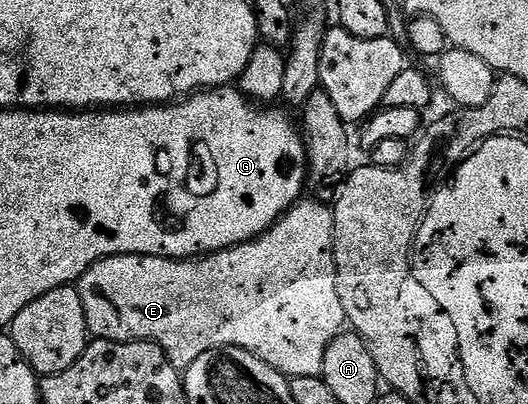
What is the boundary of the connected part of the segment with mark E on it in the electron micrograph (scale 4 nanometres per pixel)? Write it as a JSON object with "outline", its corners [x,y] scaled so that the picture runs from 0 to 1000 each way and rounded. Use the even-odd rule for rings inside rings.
{"outline":[[[568,493],[553,510],[544,527],[534,532],[525,552],[515,559],[509,572],[496,577],[481,597],[472,597],[460,606],[449,606],[438,616],[419,616],[415,626],[400,626],[381,641],[354,641],[350,646],[328,646],[324,636],[290,636],[288,631],[220,631],[218,636],[199,636],[195,646],[182,649],[172,666],[150,686],[144,698],[144,713],[152,740],[159,750],[159,780],[163,782],[163,812],[169,832],[178,839],[197,844],[286,844],[295,849],[311,869],[311,879],[318,879],[318,889],[328,899],[337,916],[348,918],[364,899],[371,899],[371,889],[379,889],[379,879],[386,879],[386,869],[402,869],[403,864],[422,864],[424,859],[455,859],[462,869],[470,869],[477,879],[485,879],[485,889],[492,889],[500,899],[508,899],[508,908],[515,908],[527,923],[536,923],[540,933],[608,933],[610,911],[614,908],[614,869],[621,869],[621,859],[629,849],[629,839],[636,839],[657,812],[655,772],[652,770],[652,750],[644,750],[644,720],[636,700],[636,651],[633,649],[633,522],[619,500],[600,493]]]}

